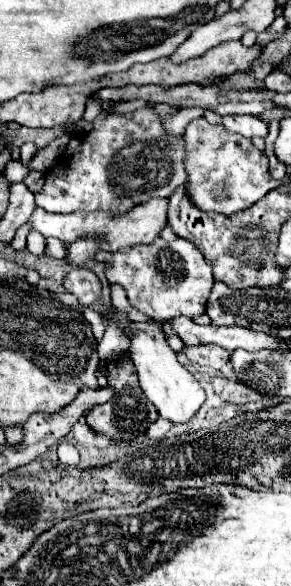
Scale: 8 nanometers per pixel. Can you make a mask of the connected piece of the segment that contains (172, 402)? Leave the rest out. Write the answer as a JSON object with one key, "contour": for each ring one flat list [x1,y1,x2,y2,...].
{"contour":[[103,304,101,314,105,318,105,324,117,324,119,328,129,332,129,336,131,336,129,356,135,362,135,368,139,372,141,390,157,406,159,416,171,420,173,424,187,422,205,402,205,392,199,386,199,382,195,380,195,376,179,364,177,354,167,344,167,336,163,332,163,328,157,326,155,322,133,322,133,320,129,320,127,312,117,310,113,304]]}

